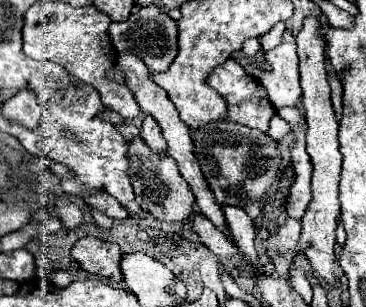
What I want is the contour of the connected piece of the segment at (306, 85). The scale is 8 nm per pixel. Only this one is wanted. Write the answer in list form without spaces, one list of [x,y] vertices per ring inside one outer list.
[[[315,16],[305,18],[303,30],[297,34],[297,54],[299,54],[299,66],[301,66],[301,88],[303,98],[301,104],[305,108],[305,120],[307,120],[307,154],[311,156],[313,164],[313,176],[311,176],[311,192],[313,200],[307,206],[307,212],[303,216],[303,228],[301,228],[301,250],[311,262],[311,268],[325,278],[329,284],[335,282],[335,228],[339,218],[339,200],[337,200],[337,186],[339,186],[339,174],[341,174],[341,152],[339,152],[339,140],[337,140],[337,118],[331,106],[331,88],[327,82],[327,56],[325,56],[325,40],[321,36],[321,24]]]

